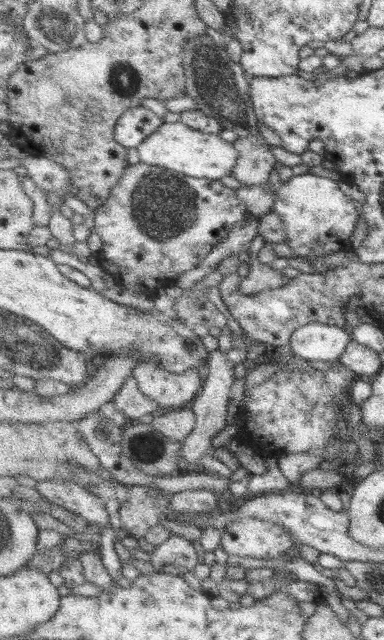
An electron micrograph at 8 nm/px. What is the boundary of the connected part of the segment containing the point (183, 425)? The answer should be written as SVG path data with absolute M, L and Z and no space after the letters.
M191 405L184 409L168 410L163 415L148 420L162 434L181 443L184 443L197 427L197 414Z

